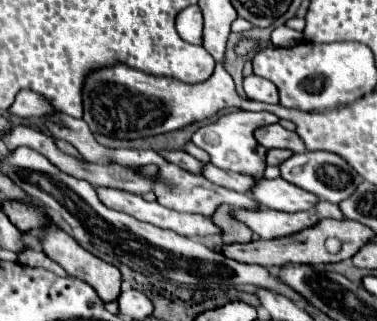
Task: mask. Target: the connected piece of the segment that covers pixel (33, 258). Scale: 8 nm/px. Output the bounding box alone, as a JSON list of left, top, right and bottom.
[19,250,67,276]

